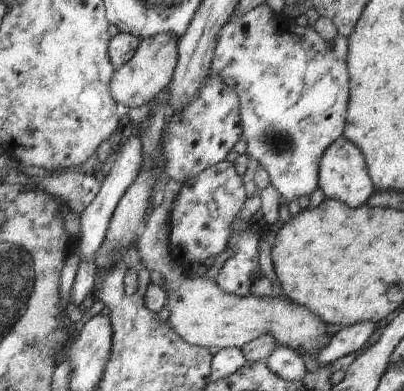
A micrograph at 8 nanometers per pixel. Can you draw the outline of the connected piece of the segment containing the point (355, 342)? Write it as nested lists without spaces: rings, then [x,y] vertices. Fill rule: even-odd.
[[[373,321],[344,326],[328,339],[327,346],[317,356],[312,356],[312,359],[321,365],[329,365],[340,357],[356,353],[366,345],[366,341],[377,328],[378,323]]]

